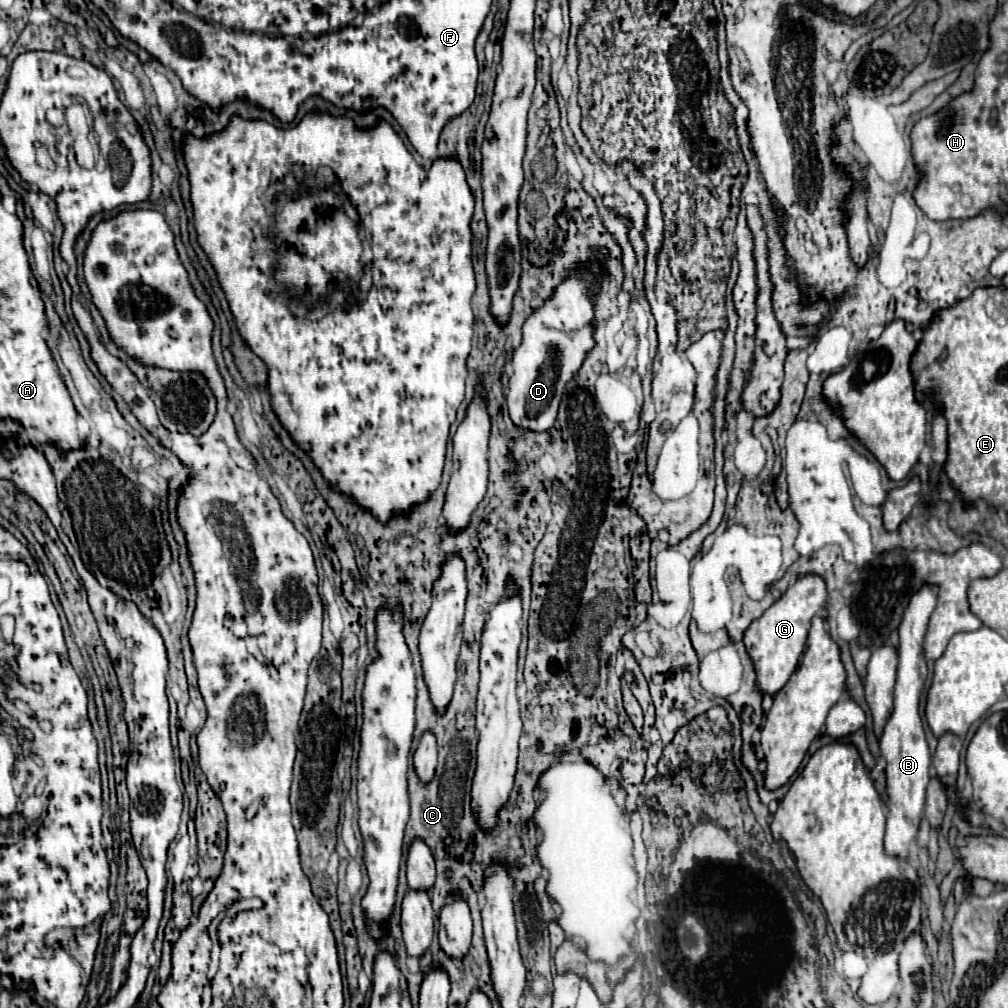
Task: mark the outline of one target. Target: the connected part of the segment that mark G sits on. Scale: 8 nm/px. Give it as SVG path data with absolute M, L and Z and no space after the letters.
M807 573L797 577L797 581L775 601L759 619L755 619L745 631L745 647L751 655L757 671L757 687L761 693L775 695L791 677L799 665L799 657L805 649L807 633L811 629L811 617L821 611L827 603L827 585L823 577Z

